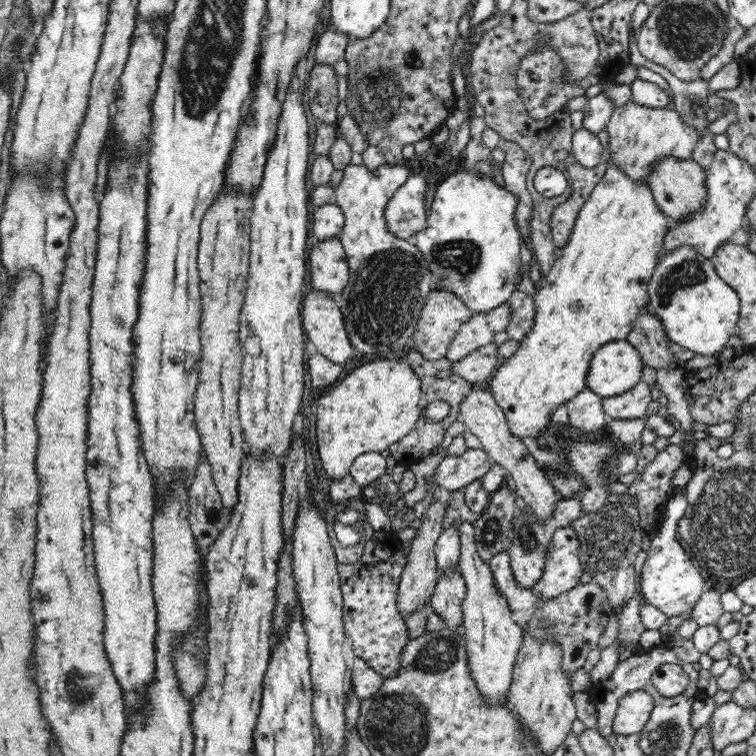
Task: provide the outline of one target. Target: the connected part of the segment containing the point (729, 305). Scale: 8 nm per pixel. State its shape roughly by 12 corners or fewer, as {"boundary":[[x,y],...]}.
{"boundary":[[689,244],[659,258],[645,310],[718,357],[740,299]]}

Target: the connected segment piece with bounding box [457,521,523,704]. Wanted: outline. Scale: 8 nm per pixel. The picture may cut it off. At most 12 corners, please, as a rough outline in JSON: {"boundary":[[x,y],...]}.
{"boundary":[[457,521],[467,589],[462,626],[470,676],[506,702],[523,628]]}

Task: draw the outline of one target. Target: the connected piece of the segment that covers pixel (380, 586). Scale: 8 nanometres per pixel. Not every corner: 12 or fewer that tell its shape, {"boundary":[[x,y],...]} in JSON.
{"boundary":[[391,532],[338,566],[347,643],[384,679],[410,640]]}

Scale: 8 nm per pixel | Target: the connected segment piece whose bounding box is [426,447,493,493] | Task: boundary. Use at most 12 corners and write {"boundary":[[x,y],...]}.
{"boundary":[[481,447],[445,456],[426,476],[427,493],[481,479],[493,463]]}

